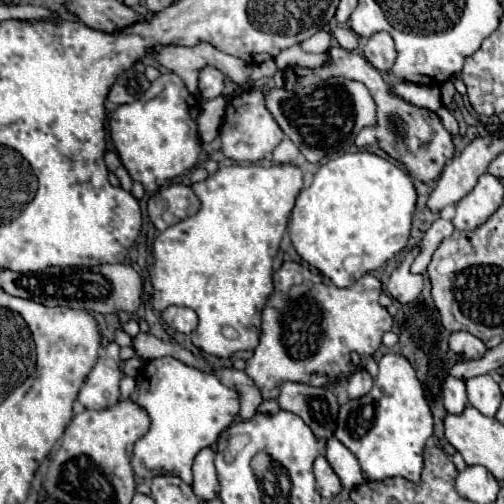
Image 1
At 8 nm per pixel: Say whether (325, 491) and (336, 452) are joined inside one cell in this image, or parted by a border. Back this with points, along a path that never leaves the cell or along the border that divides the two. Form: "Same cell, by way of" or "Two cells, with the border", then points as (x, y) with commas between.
Two cells, with the border (325, 455), (331, 468), (339, 476), (344, 490)

